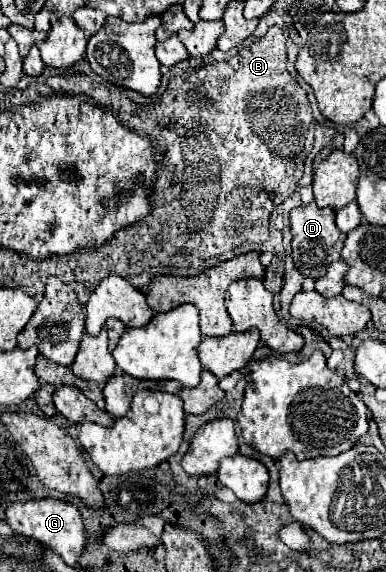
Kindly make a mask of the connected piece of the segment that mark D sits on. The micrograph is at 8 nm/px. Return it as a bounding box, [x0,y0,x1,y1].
[290,202,346,280]

